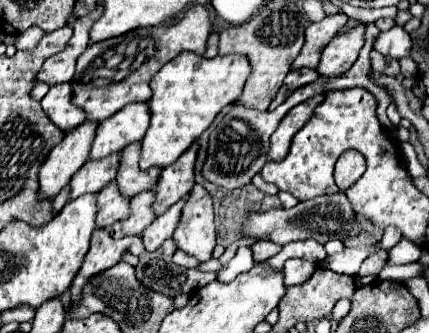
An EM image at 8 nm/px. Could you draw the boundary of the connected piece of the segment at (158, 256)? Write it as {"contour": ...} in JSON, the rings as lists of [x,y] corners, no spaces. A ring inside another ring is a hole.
{"contour":[[[167,239],[155,253],[145,251],[139,255],[139,265],[135,267],[137,279],[151,291],[175,297],[181,293],[189,295],[217,277],[217,273],[201,273],[197,269],[183,269],[175,265],[171,261],[175,249],[175,241]]]}

